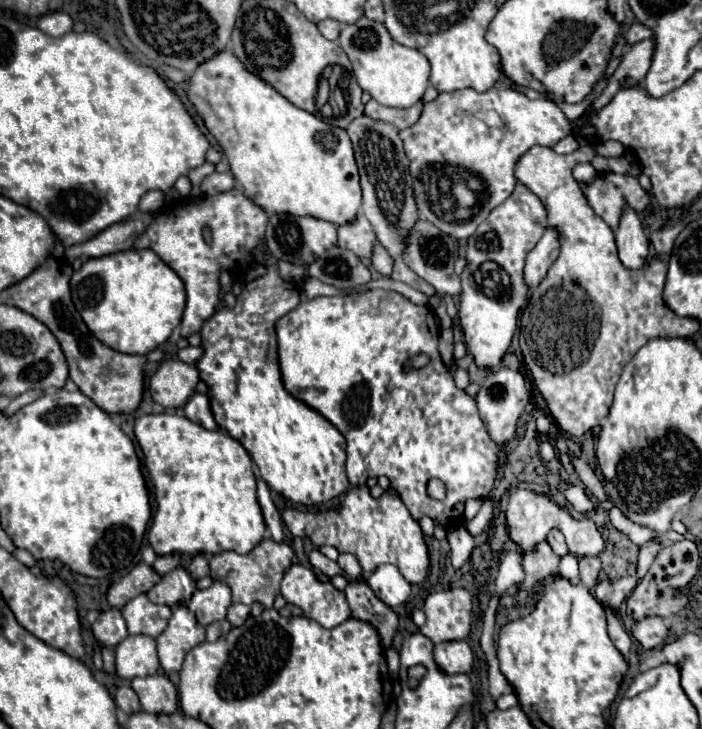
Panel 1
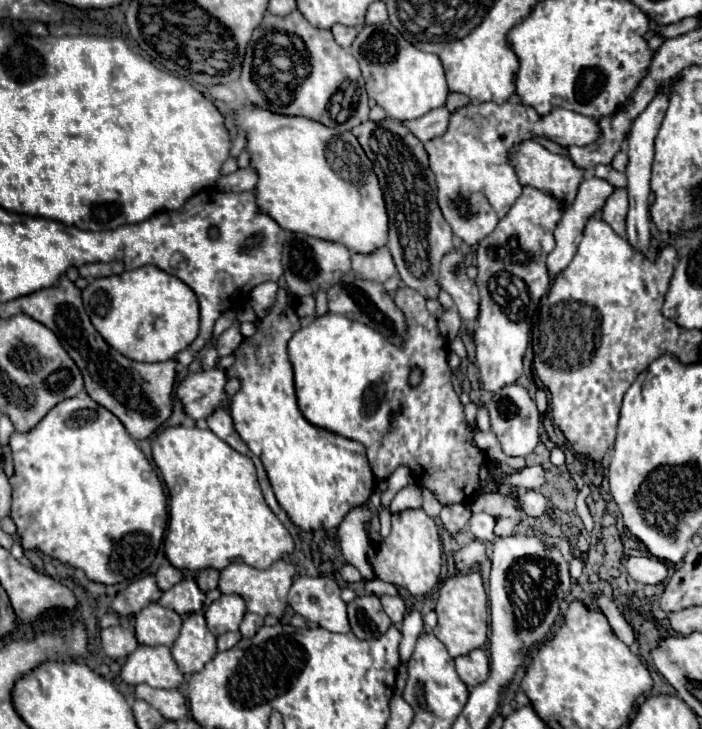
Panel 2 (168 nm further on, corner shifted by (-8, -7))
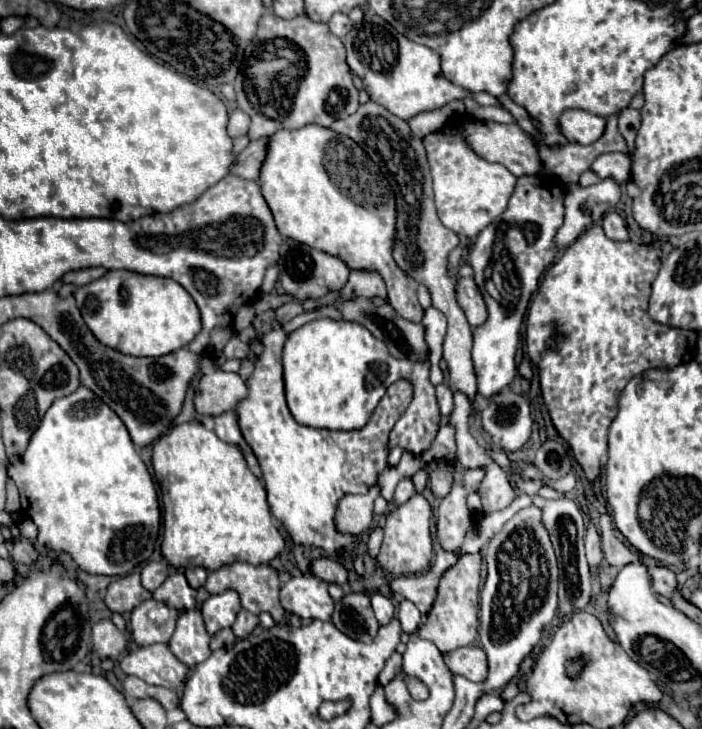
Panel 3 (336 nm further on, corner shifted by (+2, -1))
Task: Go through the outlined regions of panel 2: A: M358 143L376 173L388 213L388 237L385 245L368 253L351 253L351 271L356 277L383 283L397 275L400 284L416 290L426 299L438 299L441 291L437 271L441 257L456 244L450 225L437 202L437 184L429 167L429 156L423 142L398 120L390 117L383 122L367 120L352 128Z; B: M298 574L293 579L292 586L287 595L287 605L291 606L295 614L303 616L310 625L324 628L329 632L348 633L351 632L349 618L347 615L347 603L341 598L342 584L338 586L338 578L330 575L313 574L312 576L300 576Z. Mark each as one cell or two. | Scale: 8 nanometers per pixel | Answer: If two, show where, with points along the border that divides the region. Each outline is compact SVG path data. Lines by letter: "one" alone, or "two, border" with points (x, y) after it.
A: two, border (385, 245), (392, 260), (397, 274)
B: one

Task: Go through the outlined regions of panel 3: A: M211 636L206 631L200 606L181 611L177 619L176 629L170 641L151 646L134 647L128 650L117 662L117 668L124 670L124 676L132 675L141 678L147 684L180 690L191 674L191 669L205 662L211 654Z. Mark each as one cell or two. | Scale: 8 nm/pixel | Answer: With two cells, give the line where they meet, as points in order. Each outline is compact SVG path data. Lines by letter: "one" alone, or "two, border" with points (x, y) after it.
A: two, border (167, 642), (169, 649), (190, 669)

